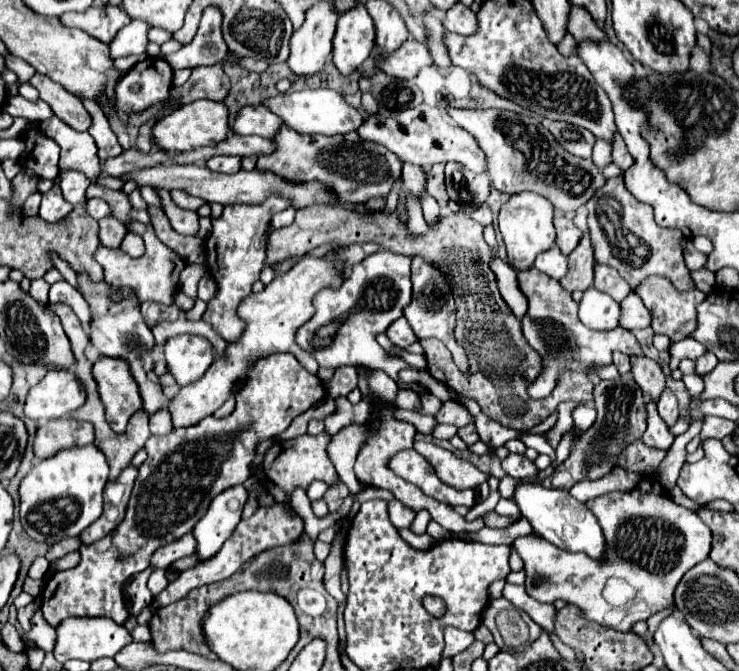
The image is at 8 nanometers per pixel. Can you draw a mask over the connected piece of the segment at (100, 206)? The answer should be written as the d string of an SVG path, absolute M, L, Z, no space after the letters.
M90 199L86 205L86 211L94 217L94 219L104 219L104 217L112 217L112 209L104 199Z

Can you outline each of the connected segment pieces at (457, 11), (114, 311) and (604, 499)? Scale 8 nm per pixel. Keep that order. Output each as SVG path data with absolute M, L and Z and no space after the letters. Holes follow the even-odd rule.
M456 3L446 11L446 19L444 19L444 27L450 33L458 33L458 35L474 35L478 31L478 19L476 13L472 13L470 7Z
M86 273L78 275L78 283L80 283L80 291L84 295L84 299L88 301L94 317L90 323L90 341L92 345L106 357L118 357L128 361L130 365L130 373L134 375L138 387L140 387L140 397L142 397L142 409L150 415L156 413L158 409L162 409L168 403L168 397L164 395L162 387L160 387L160 377L154 373L154 359L152 359L152 349L154 349L154 337L150 327L146 325L140 307L136 305L134 297L128 293L128 297L124 297L122 303L114 303L110 301L110 287L100 281L100 283L92 283L88 279Z
M652 475L644 477L632 491L608 493L586 501L586 505L604 531L606 561L598 565L598 561L590 561L586 553L562 551L534 535L518 537L514 549L524 561L526 593L540 603L554 603L556 599L574 603L586 619L604 627L634 625L636 621L646 621L660 609L674 605L674 589L680 583L680 577L710 553L712 533L702 519L694 511L676 505ZM610 577L620 577L638 591L624 607L610 607L602 597L602 589Z

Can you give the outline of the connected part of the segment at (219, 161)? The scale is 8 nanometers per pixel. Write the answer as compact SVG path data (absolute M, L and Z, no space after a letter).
M214 155L208 159L208 169L220 171L220 173L238 173L240 171L240 157L230 155Z

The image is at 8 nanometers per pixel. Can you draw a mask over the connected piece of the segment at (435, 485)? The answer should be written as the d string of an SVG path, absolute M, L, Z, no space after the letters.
M414 449L398 453L390 461L390 469L398 477L402 477L404 481L418 485L428 497L434 497L434 499L438 499L438 501L442 501L446 505L452 505L452 507L454 505L464 505L464 507L474 507L476 505L476 493L472 489L458 491L454 487L444 485L436 477L430 463L420 453L416 453Z

